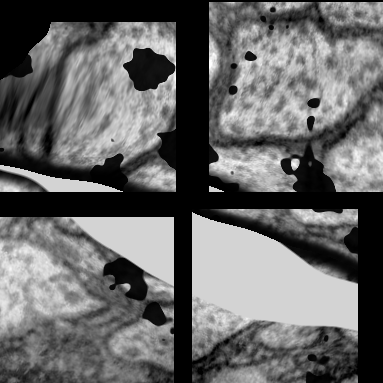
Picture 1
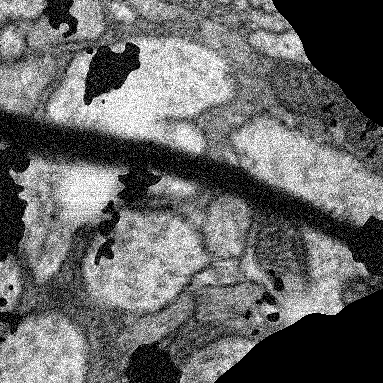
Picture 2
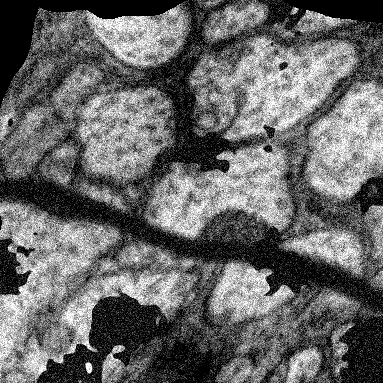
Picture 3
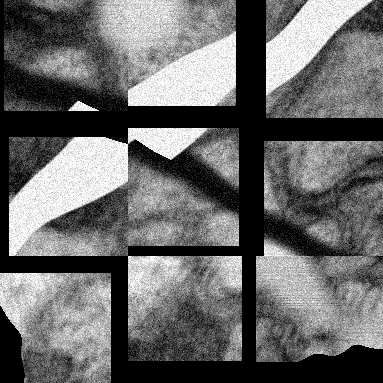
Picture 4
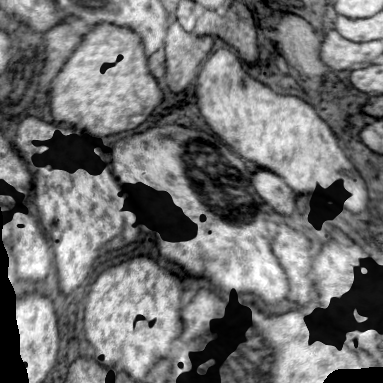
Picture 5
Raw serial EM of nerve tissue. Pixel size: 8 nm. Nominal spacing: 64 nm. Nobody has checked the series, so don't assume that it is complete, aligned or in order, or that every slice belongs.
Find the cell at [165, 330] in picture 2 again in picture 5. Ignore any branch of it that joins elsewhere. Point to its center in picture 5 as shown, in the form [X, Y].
[85, 382]

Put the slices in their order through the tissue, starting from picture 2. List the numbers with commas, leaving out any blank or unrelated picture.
2, 3, 4, 1, 5

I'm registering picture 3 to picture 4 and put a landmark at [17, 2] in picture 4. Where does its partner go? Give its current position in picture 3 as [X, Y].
[90, 43]

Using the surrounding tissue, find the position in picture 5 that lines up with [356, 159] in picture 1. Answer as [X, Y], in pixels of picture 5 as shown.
[106, 102]

